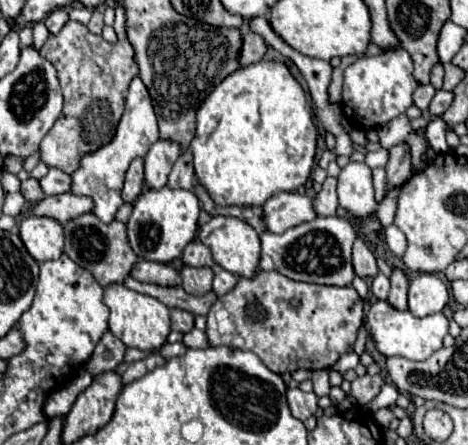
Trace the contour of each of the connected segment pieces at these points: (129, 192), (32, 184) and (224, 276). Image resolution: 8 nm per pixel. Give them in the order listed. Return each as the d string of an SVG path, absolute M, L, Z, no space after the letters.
M133 159L133 163L127 169L127 177L125 177L125 187L123 187L123 199L125 201L133 201L141 195L143 191L143 159Z
M25 179L25 181L21 181L21 195L29 203L37 203L39 199L43 199L43 191L39 187L39 181L37 179Z
M217 269L215 279L213 279L213 291L221 297L227 291L231 291L235 287L235 283L237 283L237 275L233 275L233 273L225 271L225 269Z

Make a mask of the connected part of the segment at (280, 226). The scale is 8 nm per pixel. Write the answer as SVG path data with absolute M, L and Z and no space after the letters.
M305 193L273 195L273 199L263 205L263 211L271 233L283 233L291 227L317 219L315 201Z

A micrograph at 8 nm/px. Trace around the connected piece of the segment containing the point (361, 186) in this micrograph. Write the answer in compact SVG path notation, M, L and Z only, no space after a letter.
M351 161L338 176L337 195L338 204L355 217L375 211L372 170L363 162Z

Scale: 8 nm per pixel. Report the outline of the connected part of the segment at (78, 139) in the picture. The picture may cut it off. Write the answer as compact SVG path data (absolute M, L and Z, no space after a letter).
M69 21L57 35L49 35L39 53L57 69L65 97L61 117L41 141L41 161L71 173L79 167L81 155L97 151L113 139L125 107L129 83L139 75L139 67L127 39L111 45L103 37L89 33L89 29L77 21Z

